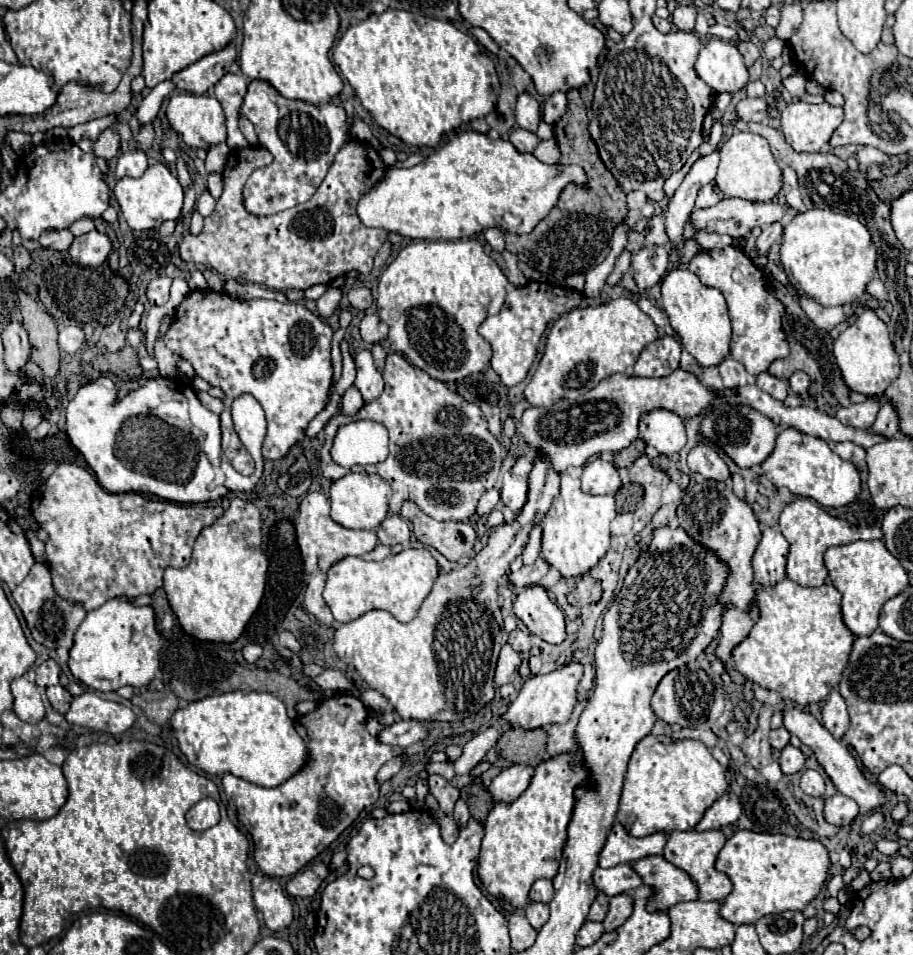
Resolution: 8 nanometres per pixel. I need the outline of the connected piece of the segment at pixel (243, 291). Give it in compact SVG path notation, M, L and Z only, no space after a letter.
M226 280L224 292L232 298L240 300L254 300L254 298L272 298L278 302L286 302L286 296L282 292L270 292L268 288L262 288L258 284L242 284L238 280Z

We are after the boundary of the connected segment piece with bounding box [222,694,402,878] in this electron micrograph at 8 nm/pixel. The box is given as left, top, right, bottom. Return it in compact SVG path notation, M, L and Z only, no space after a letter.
M350 694L332 696L324 700L314 712L302 716L296 722L296 730L308 744L310 760L298 774L294 774L290 780L286 780L276 788L262 788L232 774L222 776L224 792L232 794L238 818L244 822L254 842L254 860L266 876L270 878L294 876L312 858L316 858L330 842L334 842L342 834L342 830L348 828L366 806L372 806L378 800L376 774L390 758L398 756L402 750L398 746L382 744L374 736L370 736L364 728L366 716L368 714L364 704Z

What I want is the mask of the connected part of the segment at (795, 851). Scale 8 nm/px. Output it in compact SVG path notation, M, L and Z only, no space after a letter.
M738 830L720 850L716 868L726 872L734 884L730 896L722 904L720 914L728 922L740 926L754 924L766 914L778 914L784 910L802 912L806 904L822 890L828 878L830 858L828 848L818 840Z

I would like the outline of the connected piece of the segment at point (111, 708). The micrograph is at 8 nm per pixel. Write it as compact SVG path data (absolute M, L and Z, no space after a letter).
M84 692L76 696L70 704L70 710L64 716L70 724L86 726L108 734L122 734L136 720L134 712L128 706L104 700L94 692Z

